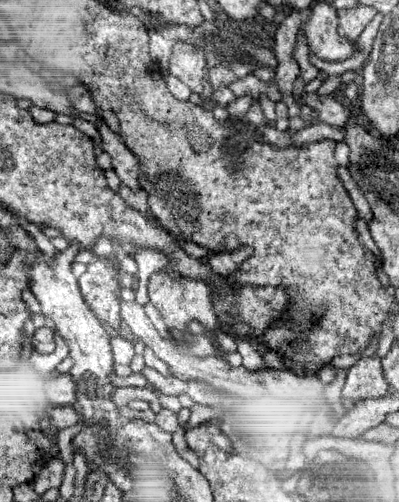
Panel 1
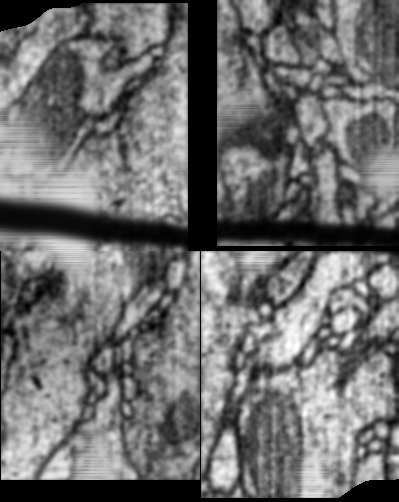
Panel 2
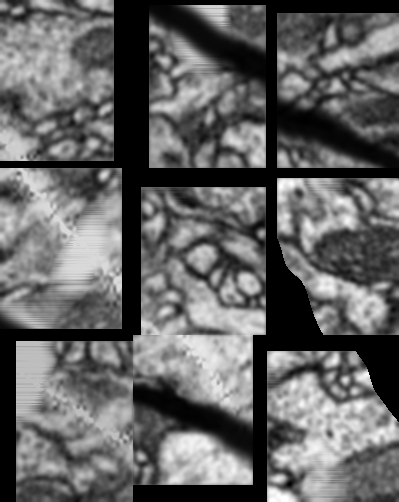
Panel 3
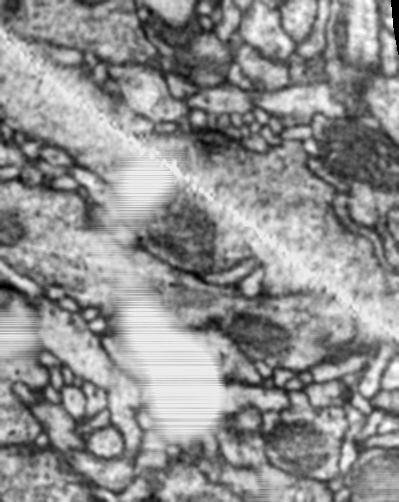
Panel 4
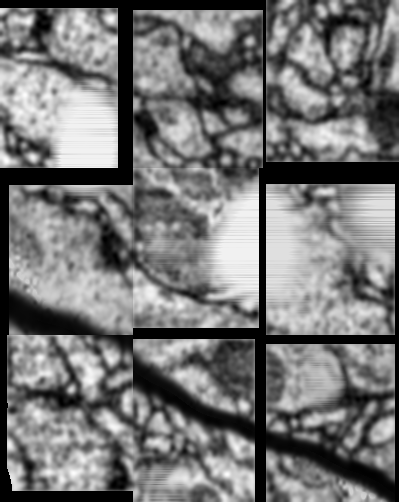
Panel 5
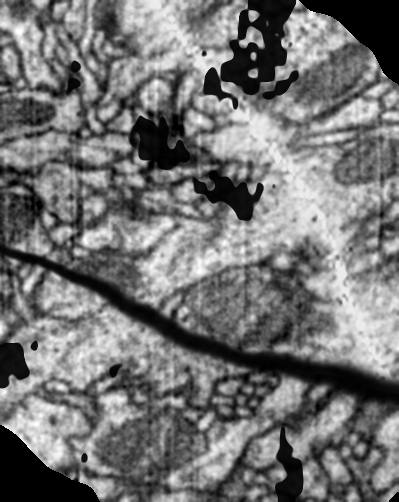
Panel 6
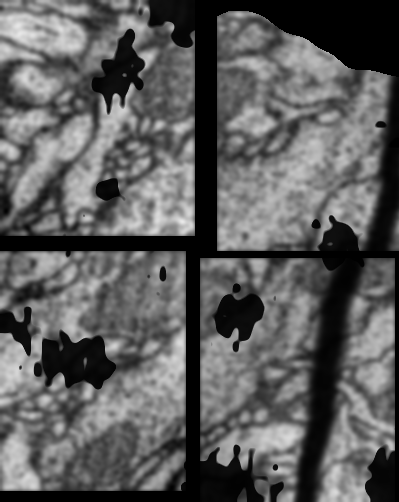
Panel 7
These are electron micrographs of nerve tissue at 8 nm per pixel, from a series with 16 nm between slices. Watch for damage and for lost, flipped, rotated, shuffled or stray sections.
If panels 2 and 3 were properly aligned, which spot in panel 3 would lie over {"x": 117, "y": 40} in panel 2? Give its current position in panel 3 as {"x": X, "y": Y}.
{"x": 292, "y": 202}

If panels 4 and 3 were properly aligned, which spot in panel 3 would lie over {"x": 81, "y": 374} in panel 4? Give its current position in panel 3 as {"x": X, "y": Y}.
{"x": 252, "y": 310}

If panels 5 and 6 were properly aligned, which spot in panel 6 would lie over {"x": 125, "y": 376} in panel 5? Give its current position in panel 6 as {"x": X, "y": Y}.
{"x": 179, "y": 100}

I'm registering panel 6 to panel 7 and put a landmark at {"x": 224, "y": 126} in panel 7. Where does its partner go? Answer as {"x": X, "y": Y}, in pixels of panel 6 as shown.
{"x": 146, "y": 414}

